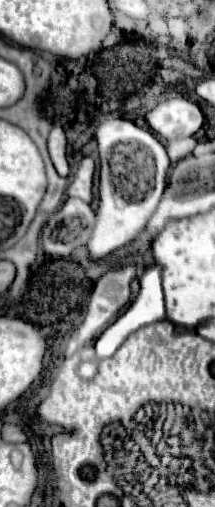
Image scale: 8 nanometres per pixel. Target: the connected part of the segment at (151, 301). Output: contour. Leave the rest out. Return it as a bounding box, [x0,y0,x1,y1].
[121,266,165,344]

